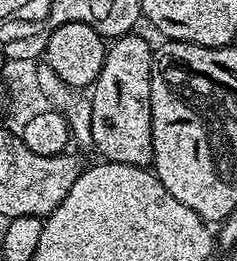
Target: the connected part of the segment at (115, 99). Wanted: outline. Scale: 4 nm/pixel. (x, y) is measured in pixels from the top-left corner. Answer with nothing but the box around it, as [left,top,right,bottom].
[90,31,153,166]

